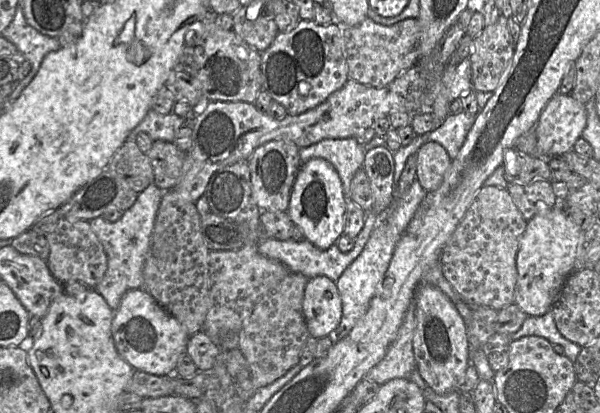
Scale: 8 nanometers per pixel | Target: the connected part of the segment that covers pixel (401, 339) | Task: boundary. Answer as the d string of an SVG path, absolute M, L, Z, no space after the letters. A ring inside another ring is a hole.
M416 295L411 299L395 339L384 358L366 374L365 379L382 385L402 378L415 383L420 389L427 387L421 377L413 352L413 334L416 326Z

